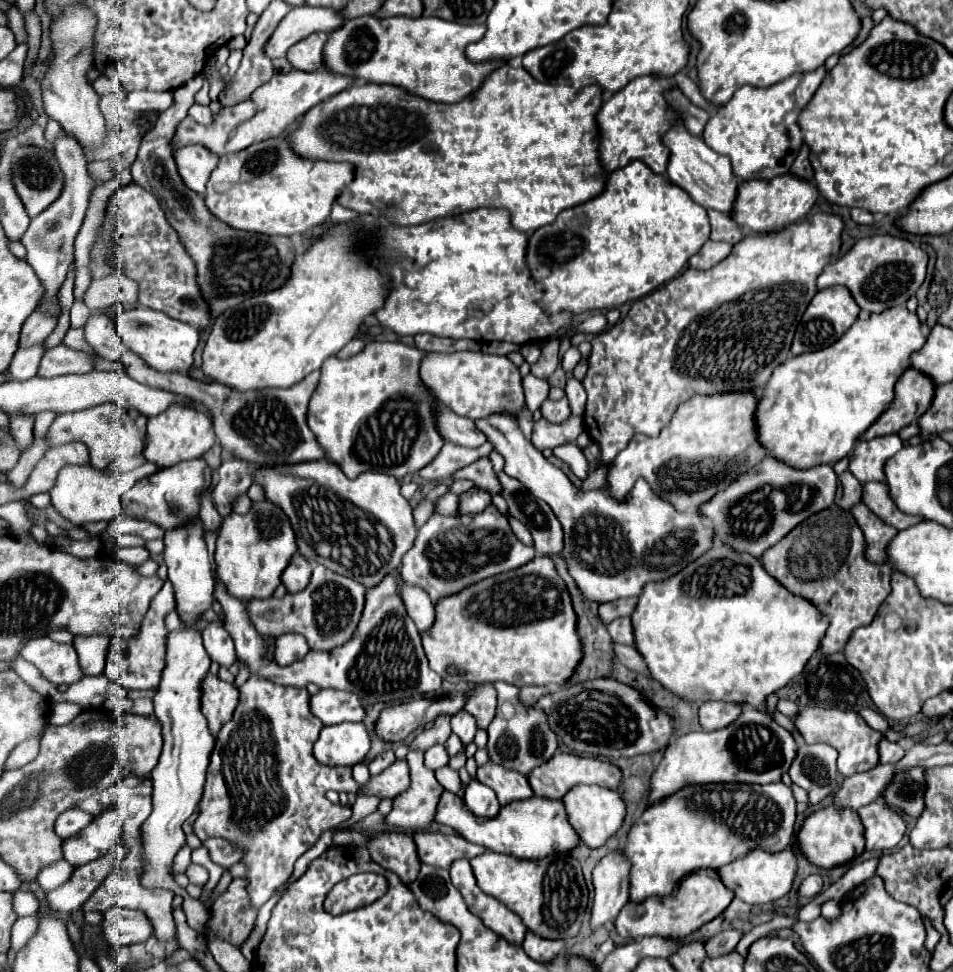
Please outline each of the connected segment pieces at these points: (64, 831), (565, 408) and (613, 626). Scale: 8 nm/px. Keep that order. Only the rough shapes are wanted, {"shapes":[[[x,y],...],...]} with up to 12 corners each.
{"shapes":[[[70,808],[56,820],[60,838],[76,836],[92,822],[92,814]],[[546,400],[542,416],[554,424],[570,418],[568,400]],[[616,618],[608,632],[618,644],[634,646],[630,618]]]}

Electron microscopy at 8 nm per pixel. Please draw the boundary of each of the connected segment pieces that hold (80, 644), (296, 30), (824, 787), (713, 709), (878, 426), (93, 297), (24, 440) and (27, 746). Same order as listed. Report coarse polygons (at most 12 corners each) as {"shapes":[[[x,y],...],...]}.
{"shapes":[[[78,636],[78,652],[84,676],[104,672],[112,636]],[[292,8],[266,44],[270,58],[348,20],[334,8]],[[800,742],[788,774],[818,804],[838,788],[836,750]],[[710,700],[700,706],[704,730],[732,724],[742,710],[738,704]],[[908,368],[894,400],[858,438],[872,440],[914,422],[934,384]],[[122,274],[92,280],[84,304],[138,306],[138,284]],[[8,414],[20,448],[32,442],[34,416]],[[40,734],[30,736],[10,752],[6,770],[32,762]]]}

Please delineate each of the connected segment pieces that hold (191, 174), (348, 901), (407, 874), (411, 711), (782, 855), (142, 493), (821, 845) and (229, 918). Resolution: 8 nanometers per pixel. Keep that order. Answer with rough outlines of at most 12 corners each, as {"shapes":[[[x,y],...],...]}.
{"shapes":[[[202,144],[174,152],[178,172],[204,194],[218,156]],[[354,874],[330,890],[324,908],[333,916],[376,902],[388,880]],[[376,832],[368,852],[410,884],[420,870],[406,832]],[[464,696],[418,698],[388,706],[374,730],[402,742],[438,714],[456,714]],[[790,848],[750,852],[718,870],[748,904],[788,894],[796,856]],[[184,460],[140,480],[124,510],[164,530],[198,516],[212,468]],[[826,806],[796,834],[808,864],[828,870],[864,852],[856,812]],[[244,880],[210,906],[210,928],[240,946],[254,928]]]}

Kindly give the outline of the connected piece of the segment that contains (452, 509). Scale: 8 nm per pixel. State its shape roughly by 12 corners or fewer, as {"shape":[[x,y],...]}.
{"shape":[[452,492],[436,502],[436,512],[458,514],[460,498]]}

